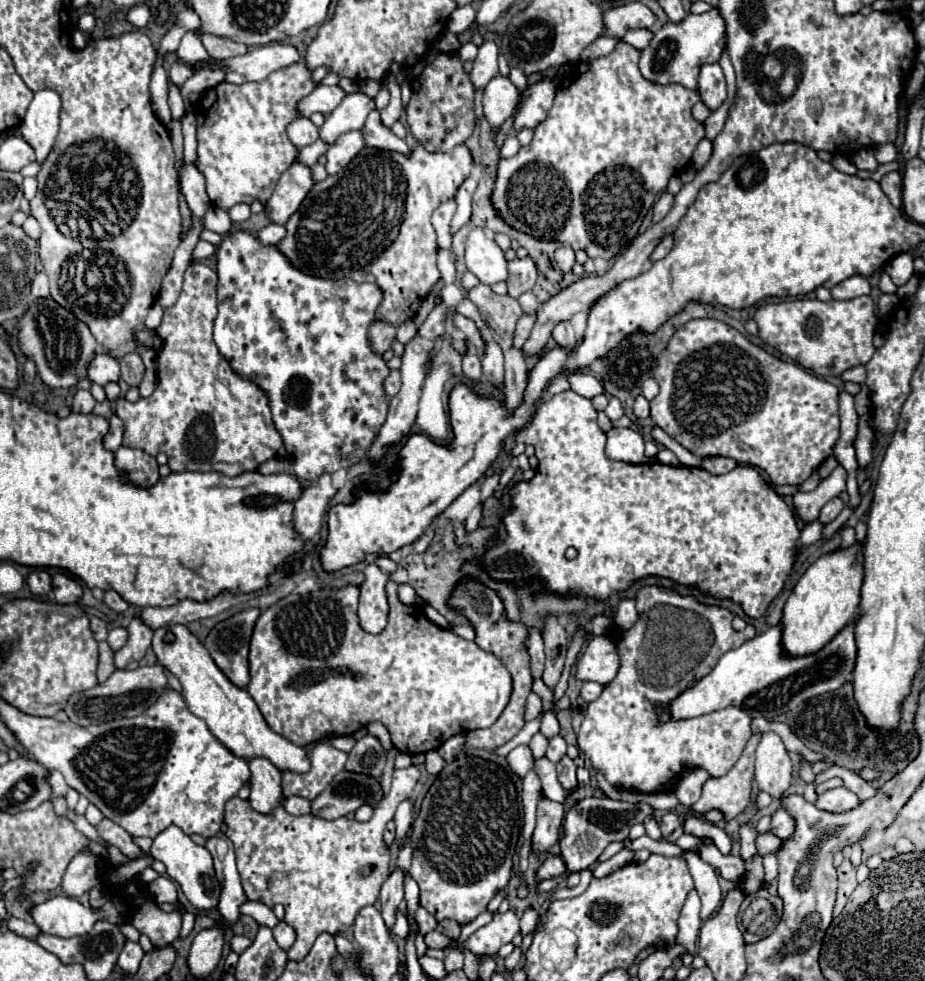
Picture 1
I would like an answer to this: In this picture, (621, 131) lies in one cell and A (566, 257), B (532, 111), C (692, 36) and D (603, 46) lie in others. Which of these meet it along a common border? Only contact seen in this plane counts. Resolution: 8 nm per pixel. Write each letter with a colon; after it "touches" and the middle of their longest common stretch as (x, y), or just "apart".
A: touches (569, 246)
B: touches (549, 110)
C: touches (658, 82)
D: touches (600, 56)

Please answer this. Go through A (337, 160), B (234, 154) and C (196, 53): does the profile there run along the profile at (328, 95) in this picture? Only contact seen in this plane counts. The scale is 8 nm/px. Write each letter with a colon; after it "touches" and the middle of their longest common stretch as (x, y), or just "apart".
A: apart
B: touches (302, 98)
C: apart

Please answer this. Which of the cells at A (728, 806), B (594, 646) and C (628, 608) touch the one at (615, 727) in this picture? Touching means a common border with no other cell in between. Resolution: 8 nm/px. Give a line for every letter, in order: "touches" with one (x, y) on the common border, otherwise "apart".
A: touches (735, 761)
B: touches (618, 657)
C: touches (630, 626)

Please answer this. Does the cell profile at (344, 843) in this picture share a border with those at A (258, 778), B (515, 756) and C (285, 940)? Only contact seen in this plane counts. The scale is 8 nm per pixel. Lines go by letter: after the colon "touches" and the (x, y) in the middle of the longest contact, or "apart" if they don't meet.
A: touches (253, 807)
B: apart
C: touches (294, 931)

